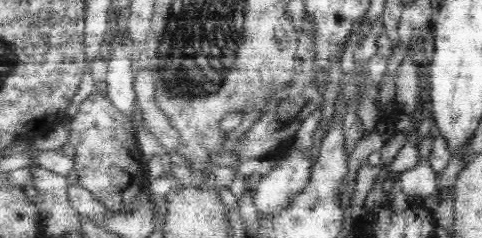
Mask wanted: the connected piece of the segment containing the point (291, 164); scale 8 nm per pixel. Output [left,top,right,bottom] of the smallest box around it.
[253,150,313,222]

